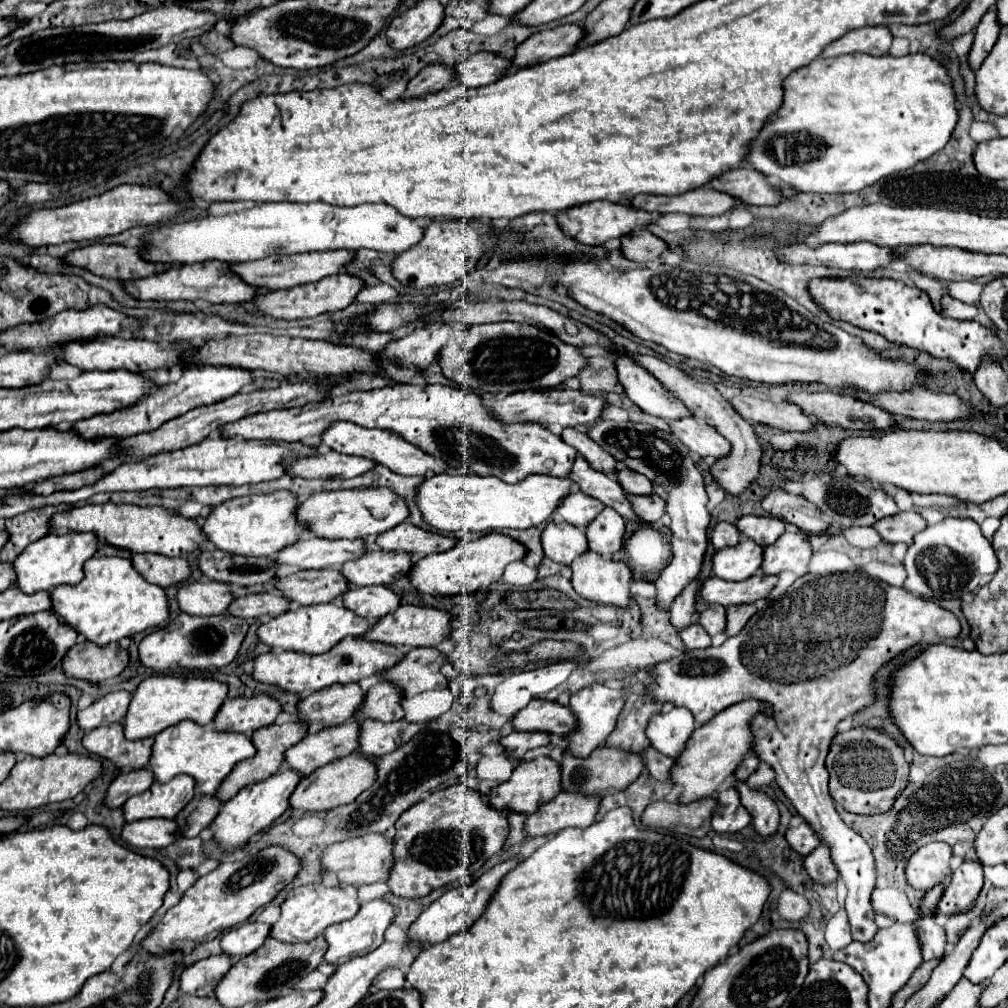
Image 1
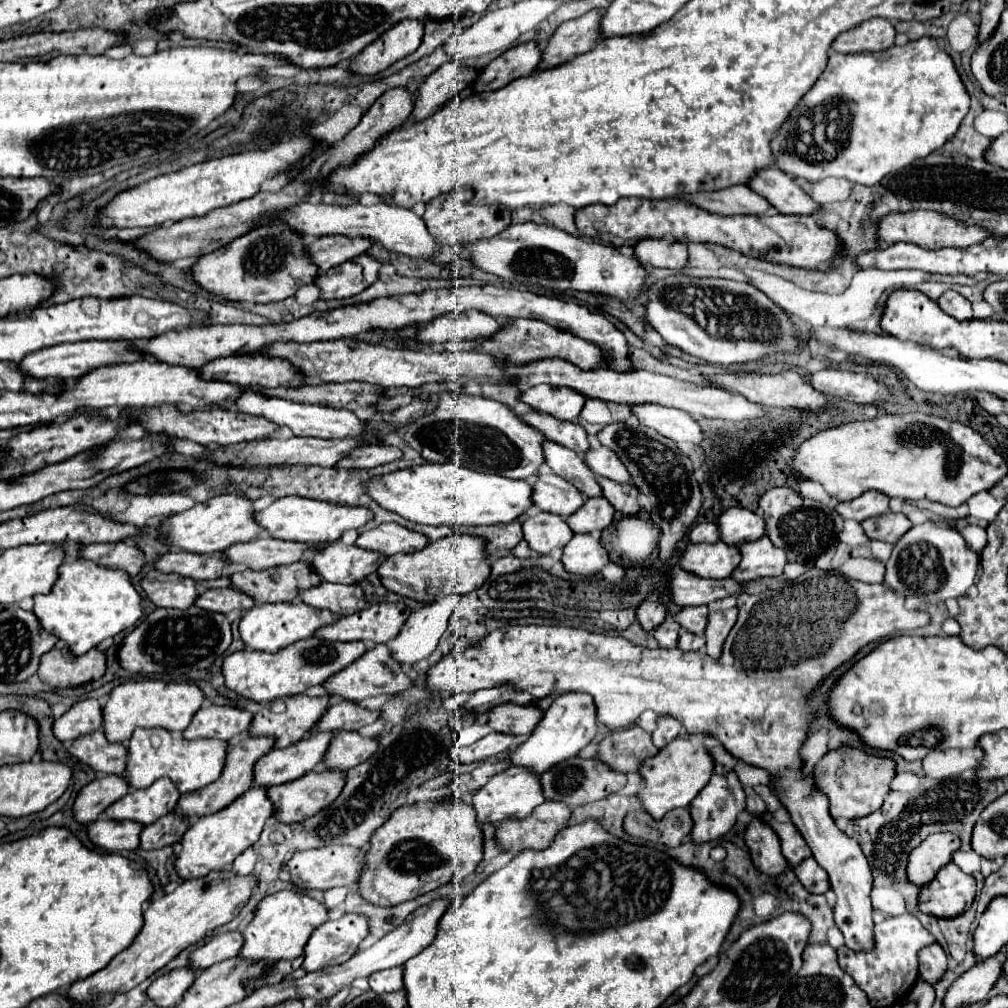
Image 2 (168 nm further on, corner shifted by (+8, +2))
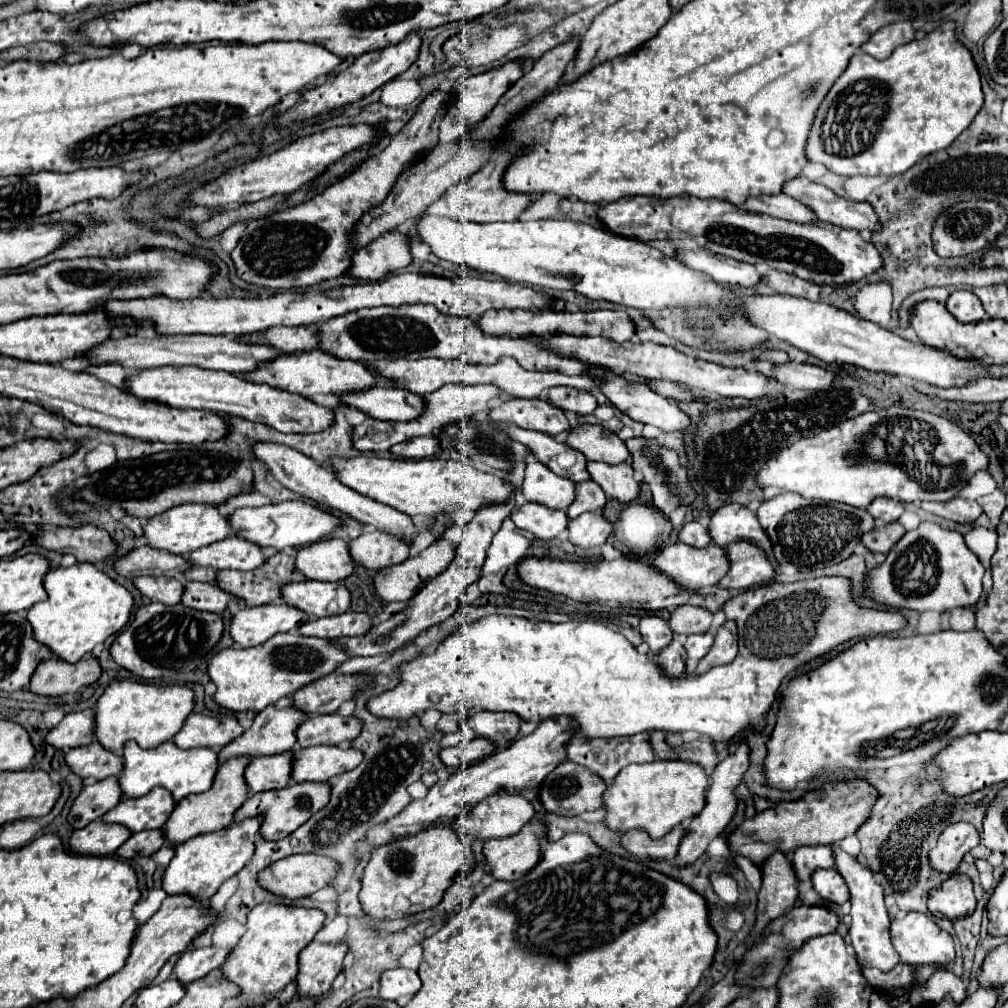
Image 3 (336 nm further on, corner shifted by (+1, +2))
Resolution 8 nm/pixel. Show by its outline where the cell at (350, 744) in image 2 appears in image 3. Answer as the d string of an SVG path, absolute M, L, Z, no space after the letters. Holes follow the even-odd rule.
M312 746L312 748L294 748L292 760L292 780L294 782L326 782L332 776L354 770L358 762L362 762L362 752L354 748L338 748L338 746Z

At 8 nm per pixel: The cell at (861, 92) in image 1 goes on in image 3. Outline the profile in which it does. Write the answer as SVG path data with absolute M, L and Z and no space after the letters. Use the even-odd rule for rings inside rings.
M946 22L942 26L938 26L934 32L926 34L922 40L912 40L908 44L902 44L900 48L896 48L892 52L890 58L886 60L876 60L872 58L870 54L856 54L852 60L850 60L850 66L848 70L838 78L838 82L830 88L830 94L824 98L822 106L818 108L818 114L816 114L816 120L814 120L814 126L812 126L812 132L810 132L810 142L806 146L806 156L812 160L812 162L822 162L828 170L840 174L840 176L894 176L894 174L902 174L906 172L910 166L914 166L918 160L922 160L924 156L932 154L932 152L938 152L938 150L944 150L948 148L968 126L970 122L974 120L974 116L978 114L978 110L982 108L982 102L984 102L984 94L982 94L982 84L980 84L980 72L976 68L976 62L970 54L970 50L956 38L956 22Z

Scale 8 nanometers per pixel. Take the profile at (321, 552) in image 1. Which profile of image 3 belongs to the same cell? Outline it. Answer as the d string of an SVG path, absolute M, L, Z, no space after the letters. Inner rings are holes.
M226 536L220 542L190 552L186 558L192 566L204 566L214 570L224 570L224 568L252 570L254 566L260 566L266 560L266 556L258 546L238 536Z

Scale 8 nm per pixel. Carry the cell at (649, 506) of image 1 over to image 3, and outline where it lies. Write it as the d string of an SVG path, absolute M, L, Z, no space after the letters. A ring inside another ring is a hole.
M588 462L586 470L590 472L590 478L600 484L600 488L614 500L620 502L632 502L636 500L640 486L634 480L632 464L620 462L620 464L606 464L606 462Z

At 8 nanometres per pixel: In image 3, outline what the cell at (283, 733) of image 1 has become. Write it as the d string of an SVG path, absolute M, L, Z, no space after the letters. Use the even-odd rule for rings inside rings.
M230 758L230 762L224 762L218 766L218 772L214 776L210 790L200 792L200 794L190 794L176 804L174 812L170 814L168 822L164 824L164 836L170 842L170 846L178 846L198 834L216 832L216 830L222 830L232 824L234 812L248 798L246 782L242 782L242 770L246 768L246 762L250 762L250 758Z

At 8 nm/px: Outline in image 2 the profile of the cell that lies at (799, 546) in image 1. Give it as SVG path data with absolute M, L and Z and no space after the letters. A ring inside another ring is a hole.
M767 536L745 542L741 546L743 562L735 568L733 578L739 582L749 582L765 576L781 576L787 564L787 550L777 548Z

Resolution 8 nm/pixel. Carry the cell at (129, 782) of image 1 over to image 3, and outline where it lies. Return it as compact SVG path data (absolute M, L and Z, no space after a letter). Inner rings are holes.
M114 776L98 780L92 786L84 786L68 812L68 822L72 824L72 828L84 828L92 820L112 810L120 802L120 798L122 790L118 790L118 778Z

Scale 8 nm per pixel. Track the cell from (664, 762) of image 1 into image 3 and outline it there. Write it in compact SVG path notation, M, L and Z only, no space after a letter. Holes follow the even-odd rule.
M648 732L634 734L634 736L618 736L618 738L592 738L592 740L582 738L580 734L574 734L566 742L566 754L568 754L568 760L588 768L592 774L596 774L604 782L610 782L628 764L634 764L634 762L644 764L654 760L654 750L648 742Z

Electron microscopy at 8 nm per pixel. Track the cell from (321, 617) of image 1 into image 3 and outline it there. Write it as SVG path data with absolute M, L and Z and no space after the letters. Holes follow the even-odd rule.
M286 604L244 606L230 620L230 636L236 646L250 648L266 642L278 632L294 632L302 622L308 622L306 614Z

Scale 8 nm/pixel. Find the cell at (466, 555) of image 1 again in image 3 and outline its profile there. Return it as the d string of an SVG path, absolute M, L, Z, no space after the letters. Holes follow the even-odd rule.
M440 538L438 542L430 544L426 550L422 550L418 556L404 560L402 564L396 566L388 566L384 570L378 570L374 576L374 590L376 590L376 598L390 604L390 602L406 602L410 600L430 578L436 578L442 570L446 570L446 566L450 566L450 562L454 560L454 544Z

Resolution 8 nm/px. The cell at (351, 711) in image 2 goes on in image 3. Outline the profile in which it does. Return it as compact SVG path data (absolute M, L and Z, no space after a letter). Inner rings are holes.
M326 714L318 718L306 718L302 726L298 726L296 738L302 748L318 746L318 744L338 746L352 742L360 734L360 730L362 730L362 722L358 722L358 718L354 716Z

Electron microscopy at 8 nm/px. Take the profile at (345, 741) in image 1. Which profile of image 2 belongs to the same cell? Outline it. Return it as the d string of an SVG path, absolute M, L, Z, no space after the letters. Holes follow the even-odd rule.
M313 732L287 748L273 748L255 764L255 784L285 784L317 770L327 754L333 734L335 732Z

